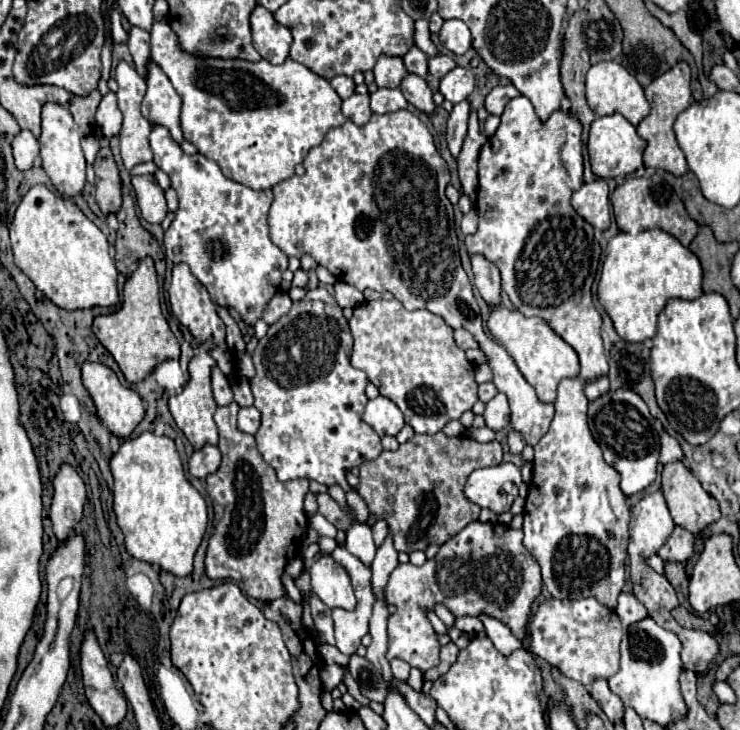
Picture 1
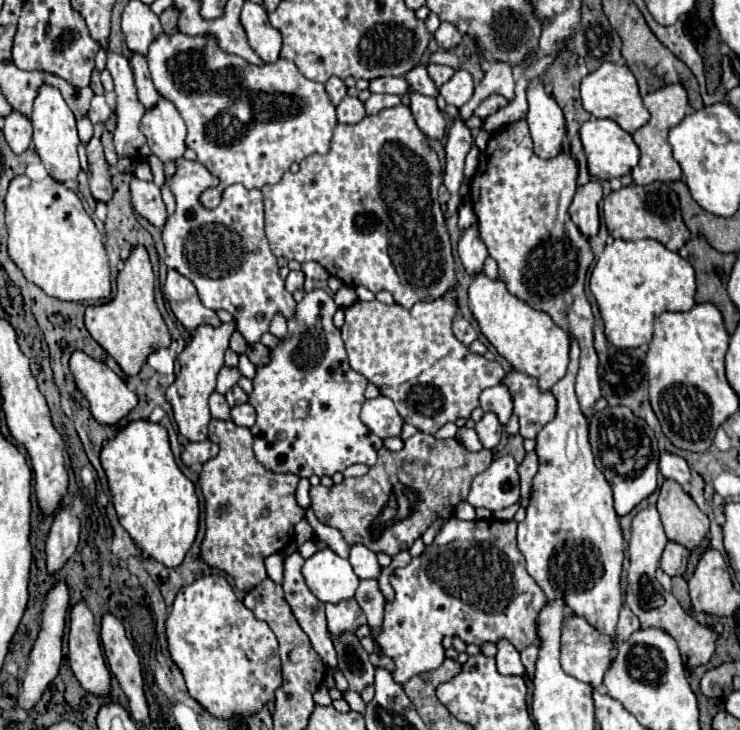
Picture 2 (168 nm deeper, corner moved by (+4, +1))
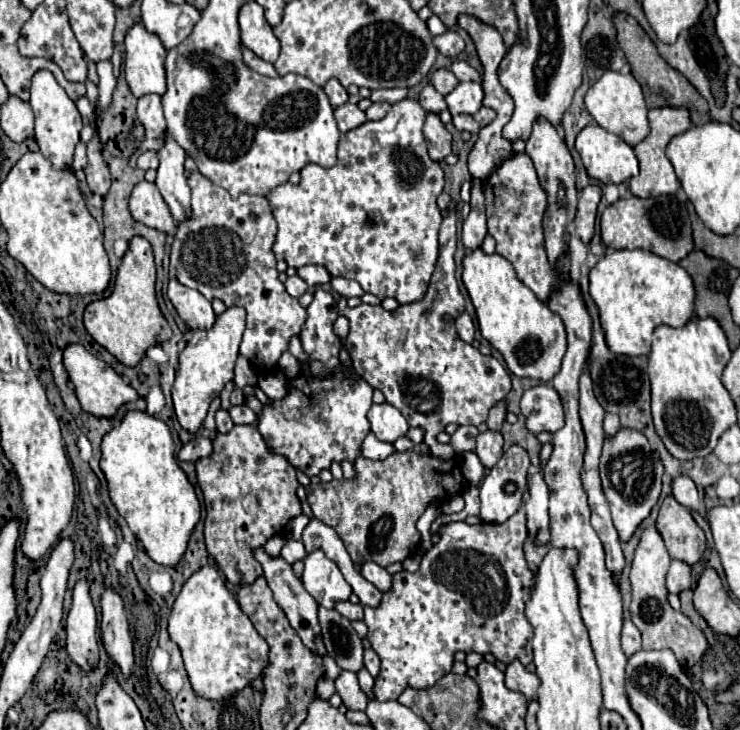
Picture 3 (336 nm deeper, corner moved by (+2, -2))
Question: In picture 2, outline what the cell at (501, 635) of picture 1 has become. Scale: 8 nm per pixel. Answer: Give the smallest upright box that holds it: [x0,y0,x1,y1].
[497,640,525,676]

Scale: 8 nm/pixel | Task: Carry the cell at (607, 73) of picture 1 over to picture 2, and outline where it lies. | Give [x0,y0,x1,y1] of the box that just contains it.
[581,62,649,134]

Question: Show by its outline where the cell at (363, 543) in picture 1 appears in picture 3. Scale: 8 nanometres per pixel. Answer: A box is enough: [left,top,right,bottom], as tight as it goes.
[361,561,391,591]

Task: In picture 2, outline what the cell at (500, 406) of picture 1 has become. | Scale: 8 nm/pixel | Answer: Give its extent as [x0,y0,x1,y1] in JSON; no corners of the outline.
[475,412,503,450]

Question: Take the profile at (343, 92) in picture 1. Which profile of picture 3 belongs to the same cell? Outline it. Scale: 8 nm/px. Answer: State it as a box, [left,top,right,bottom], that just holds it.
[323,79,349,107]

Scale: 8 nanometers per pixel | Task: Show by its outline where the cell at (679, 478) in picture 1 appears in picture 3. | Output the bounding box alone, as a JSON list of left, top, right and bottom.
[657,495,705,565]

